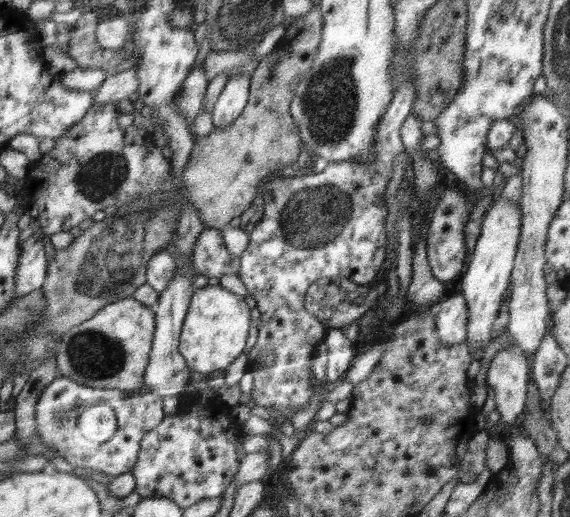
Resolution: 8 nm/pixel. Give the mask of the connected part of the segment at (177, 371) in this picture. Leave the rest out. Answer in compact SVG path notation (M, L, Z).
M178 271L173 274L173 280L169 286L158 295L158 302L153 307L155 313L155 333L150 351L148 366L146 367L143 382L145 389L153 390L159 396L180 396L185 393L185 387L188 385L189 368L186 361L179 353L180 335L182 324L185 320L191 297L195 292L195 286L189 278L181 276Z

